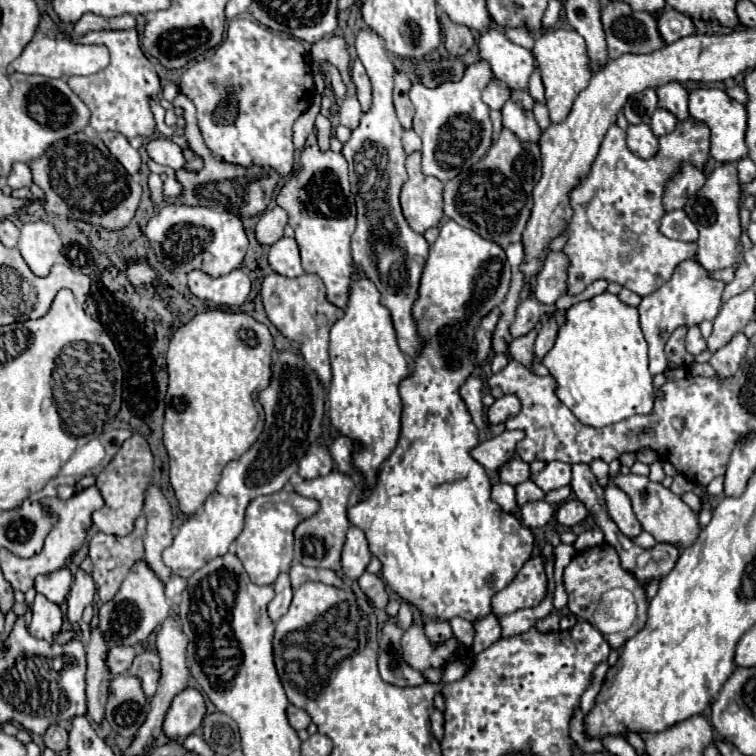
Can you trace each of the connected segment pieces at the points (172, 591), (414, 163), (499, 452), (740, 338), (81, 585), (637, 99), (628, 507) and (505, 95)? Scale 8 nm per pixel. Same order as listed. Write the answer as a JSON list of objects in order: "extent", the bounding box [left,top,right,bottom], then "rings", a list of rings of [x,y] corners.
[{"extent":[166,577,184,599],"rings":[[[170,577],[168,581],[166,581],[166,597],[168,599],[174,599],[174,597],[178,597],[182,591],[184,591],[184,579],[182,577]]]},{"extent":[400,153,444,233],"rings":[[[412,153],[406,159],[408,181],[402,187],[400,203],[408,225],[416,233],[424,233],[436,227],[442,219],[442,189],[444,183],[436,177],[426,177],[420,171],[420,153]]]},{"extent":[472,431,524,471],"rings":[[[504,431],[502,435],[482,441],[474,451],[472,457],[484,465],[488,471],[498,469],[500,465],[504,465],[508,459],[512,459],[516,443],[524,439],[524,433],[520,431]]]},{"extent":[710,333,748,377],"rings":[[[736,333],[728,345],[720,347],[716,353],[710,357],[710,365],[716,369],[720,377],[730,377],[736,373],[744,353],[748,349],[748,337],[744,333]]]},{"extent":[66,569,96,623],"rings":[[[78,569],[74,573],[74,585],[72,585],[72,591],[70,591],[68,601],[66,601],[66,605],[68,605],[66,617],[68,617],[70,623],[80,621],[84,607],[94,601],[94,593],[96,593],[96,587],[94,587],[94,581],[92,581],[92,575]]]},{"extent":[624,89,658,123],"rings":[[[644,89],[636,95],[632,95],[626,105],[624,105],[624,115],[628,119],[628,123],[650,123],[652,113],[656,111],[656,103],[658,97],[654,93],[654,89]]]},{"extent":[604,485,642,537],"rings":[[[608,485],[604,489],[604,501],[606,501],[606,513],[608,517],[620,527],[620,531],[626,535],[626,537],[636,537],[640,531],[642,531],[642,525],[640,521],[636,519],[634,511],[632,511],[632,503],[630,503],[630,497],[618,489],[616,485]]]},{"extent":[484,79,510,109],"rings":[[[492,79],[484,91],[484,101],[490,109],[502,109],[502,105],[510,99],[510,89],[498,79]]]}]

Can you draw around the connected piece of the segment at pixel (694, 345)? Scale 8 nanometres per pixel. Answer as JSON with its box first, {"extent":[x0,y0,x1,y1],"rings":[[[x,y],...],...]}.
{"extent":[686,327,708,355],"rings":[[[690,327],[688,333],[686,333],[686,351],[692,353],[692,355],[698,355],[702,351],[706,351],[708,345],[706,345],[706,339],[702,337],[700,329],[698,327]]]}

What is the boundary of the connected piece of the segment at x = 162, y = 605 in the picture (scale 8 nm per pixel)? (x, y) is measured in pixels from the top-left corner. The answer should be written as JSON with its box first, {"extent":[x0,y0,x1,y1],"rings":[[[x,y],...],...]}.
{"extent":[98,559,170,649],"rings":[[[144,559],[132,565],[128,577],[124,579],[116,597],[102,605],[98,613],[98,627],[104,633],[108,645],[136,645],[140,649],[146,647],[148,635],[162,623],[170,613],[170,605],[164,597],[164,583],[160,577],[148,567]]]}

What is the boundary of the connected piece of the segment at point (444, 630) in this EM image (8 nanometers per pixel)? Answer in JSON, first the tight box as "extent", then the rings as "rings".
{"extent":[426,621,452,645],"rings":[[[428,621],[426,623],[426,637],[432,645],[440,645],[452,639],[452,627],[446,621]]]}

